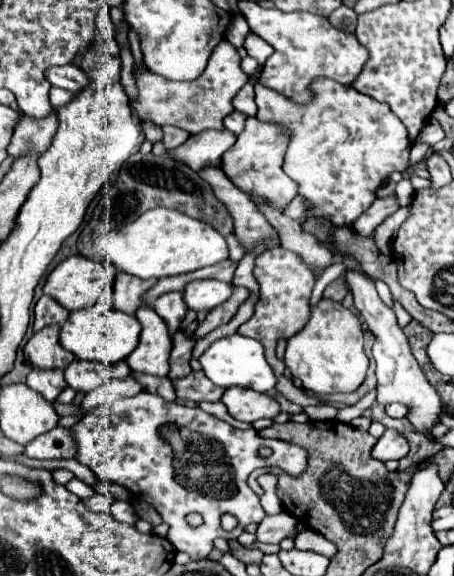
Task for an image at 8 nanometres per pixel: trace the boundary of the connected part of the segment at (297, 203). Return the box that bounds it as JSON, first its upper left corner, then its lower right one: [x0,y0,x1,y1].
[284,196,304,220]

